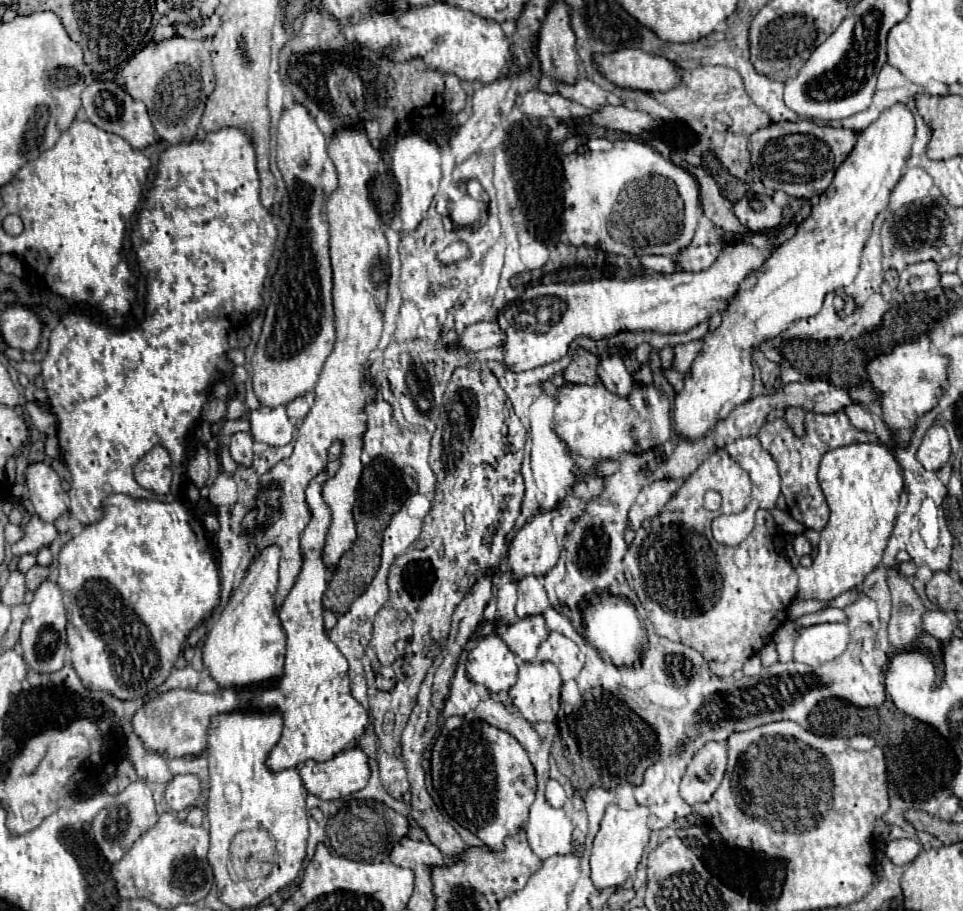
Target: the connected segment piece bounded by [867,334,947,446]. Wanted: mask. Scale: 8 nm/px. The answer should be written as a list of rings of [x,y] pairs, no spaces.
[[[923,334],[913,342],[895,346],[891,354],[871,360],[867,376],[871,386],[883,394],[881,404],[885,424],[895,432],[895,442],[905,446],[909,444],[909,436],[917,420],[937,404],[941,392],[947,388],[947,358],[939,352],[931,352],[931,340]]]

